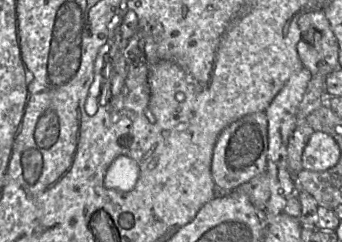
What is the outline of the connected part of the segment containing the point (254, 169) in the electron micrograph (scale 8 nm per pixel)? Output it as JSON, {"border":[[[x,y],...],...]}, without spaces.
{"border":[[[264,112],[246,115],[220,133],[214,149],[211,174],[218,192],[231,192],[265,173],[268,152],[268,121]]]}

